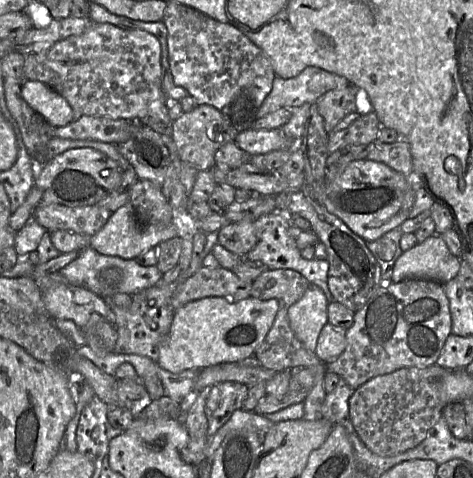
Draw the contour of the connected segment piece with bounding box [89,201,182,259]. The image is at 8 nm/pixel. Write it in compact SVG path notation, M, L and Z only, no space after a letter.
M132 203L125 205L111 213L108 221L98 233L90 237L89 247L102 255L116 256L122 259L135 259L150 248L155 248L160 242L179 234L182 225L172 221L169 224L142 224L135 214Z

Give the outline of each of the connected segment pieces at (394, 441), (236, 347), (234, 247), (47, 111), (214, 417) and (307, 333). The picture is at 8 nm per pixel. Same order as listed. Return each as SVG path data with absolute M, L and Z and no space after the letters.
M436 363L424 368L406 367L395 370L391 373L375 376L370 380L368 380L367 382L365 382L364 384L362 384L361 386L359 386L358 388L356 388L349 399L349 418L360 440L373 453L379 456L386 456L386 457L397 455L399 453L405 452L418 446L426 438L429 430L436 425L440 417L443 415L444 407L442 407L440 402L440 389L444 377L450 371L453 370L448 370L444 367L439 366Z
M206 297L191 301L173 313L169 333L160 344L157 365L171 373L180 373L190 369L204 369L222 363L240 362L253 356L263 343L271 329L278 311L275 299L259 300L248 297L240 301L230 301L223 297Z
M229 222L218 231L218 243L238 256L246 255L257 242L254 222Z
M25 80L21 84L21 96L53 127L66 126L74 119L68 101L43 82Z
M224 381L206 391L205 414L207 434L214 435L231 417L248 395L248 387L234 381Z
M310 285L300 300L288 310L290 327L304 347L315 352L319 334L326 323L328 301L323 291Z

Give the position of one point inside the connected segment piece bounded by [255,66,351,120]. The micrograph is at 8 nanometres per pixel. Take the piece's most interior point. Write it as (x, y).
(307, 87)

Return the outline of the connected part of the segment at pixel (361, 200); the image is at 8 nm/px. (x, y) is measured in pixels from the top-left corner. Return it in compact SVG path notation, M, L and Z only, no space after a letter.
M353 161L326 187L324 207L365 241L375 241L409 218L415 194L407 179L384 163Z

